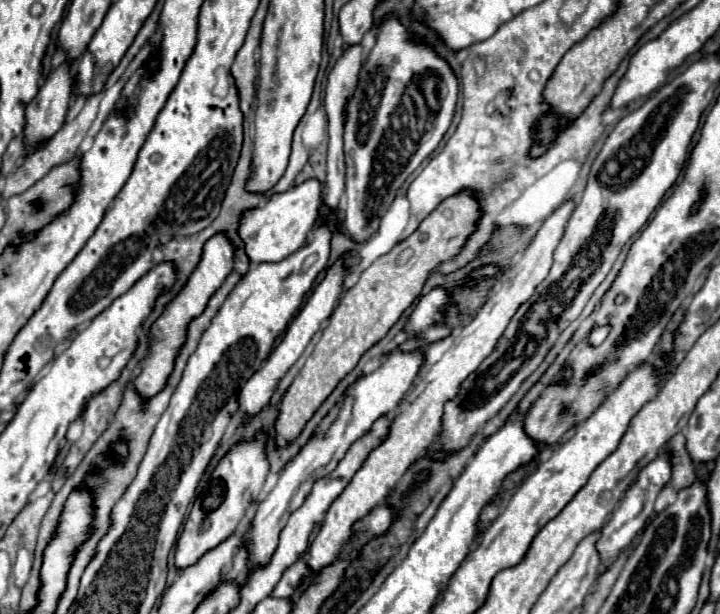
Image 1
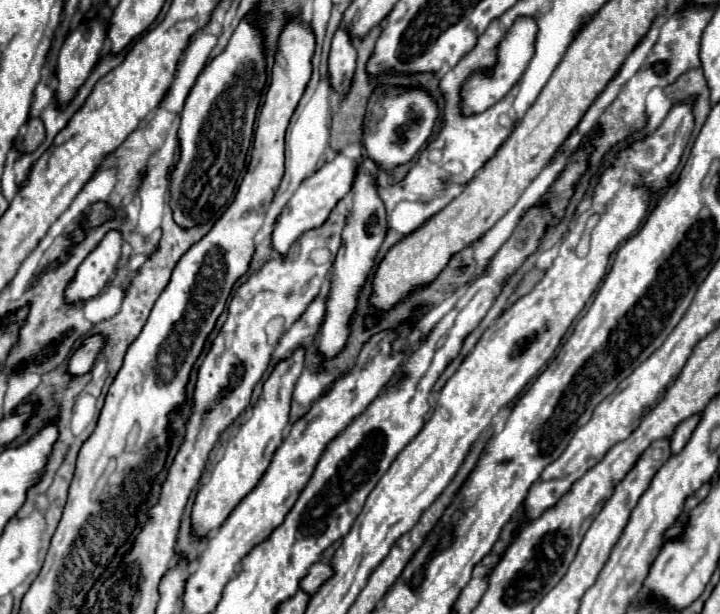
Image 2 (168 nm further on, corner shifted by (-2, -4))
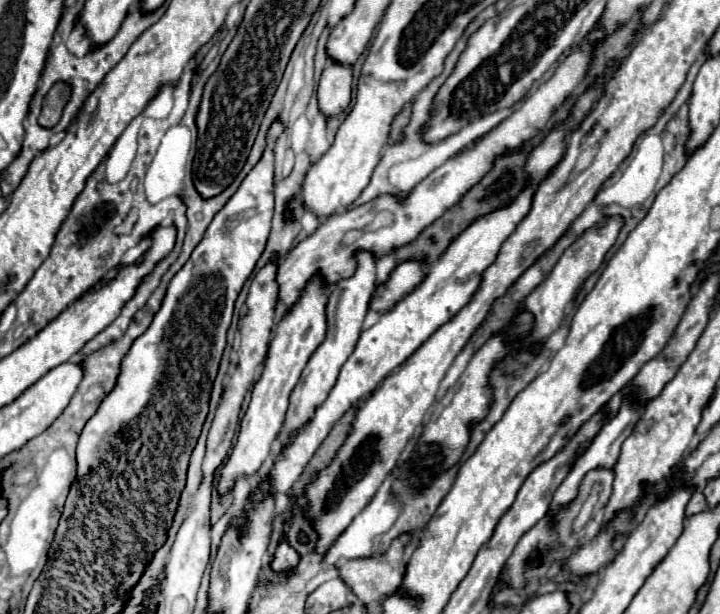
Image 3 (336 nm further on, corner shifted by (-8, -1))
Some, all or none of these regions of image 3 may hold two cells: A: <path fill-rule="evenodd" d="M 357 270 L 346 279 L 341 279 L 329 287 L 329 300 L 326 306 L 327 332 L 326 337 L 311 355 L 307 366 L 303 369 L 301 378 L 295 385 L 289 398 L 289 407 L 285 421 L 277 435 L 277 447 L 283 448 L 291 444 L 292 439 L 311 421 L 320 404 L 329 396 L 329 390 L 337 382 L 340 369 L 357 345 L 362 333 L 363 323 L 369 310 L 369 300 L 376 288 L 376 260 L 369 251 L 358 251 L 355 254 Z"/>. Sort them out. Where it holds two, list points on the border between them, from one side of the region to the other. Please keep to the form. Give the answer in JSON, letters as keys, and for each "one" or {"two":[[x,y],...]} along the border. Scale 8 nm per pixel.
{"A":"one"}

